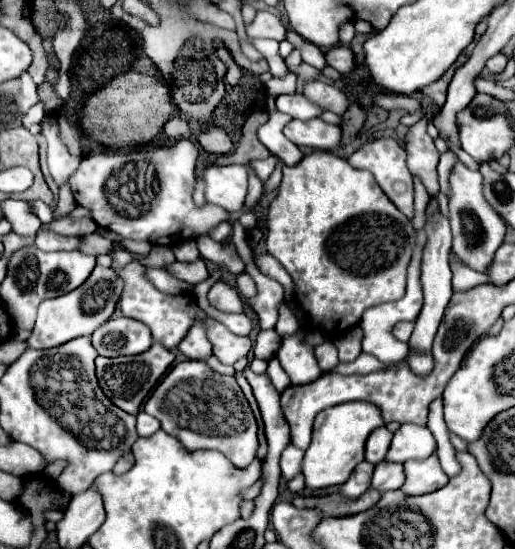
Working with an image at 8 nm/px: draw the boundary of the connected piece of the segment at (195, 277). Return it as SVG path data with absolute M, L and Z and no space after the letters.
M203 259L195 261L195 263L179 263L179 261L173 261L171 265L165 265L165 269L175 275L177 279L189 283L189 285L197 285L201 281L205 281L209 277L209 271L207 271L207 265Z

